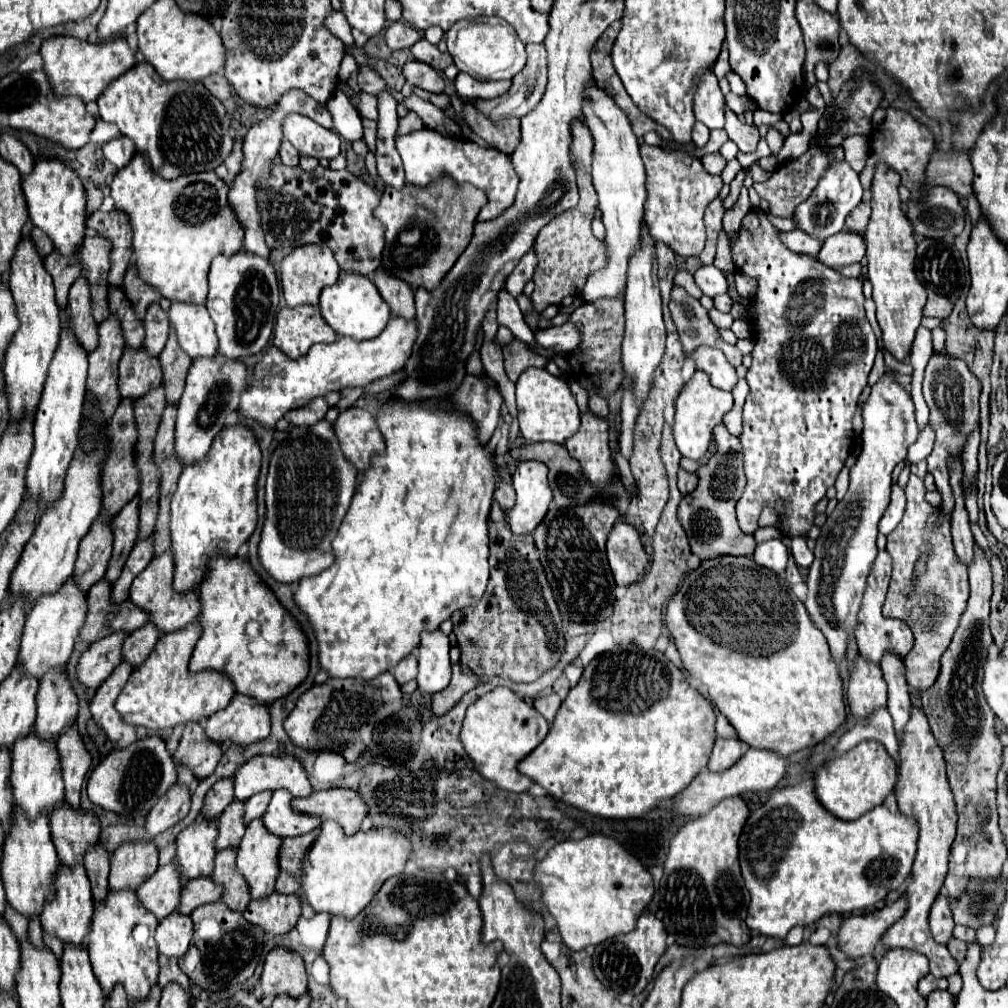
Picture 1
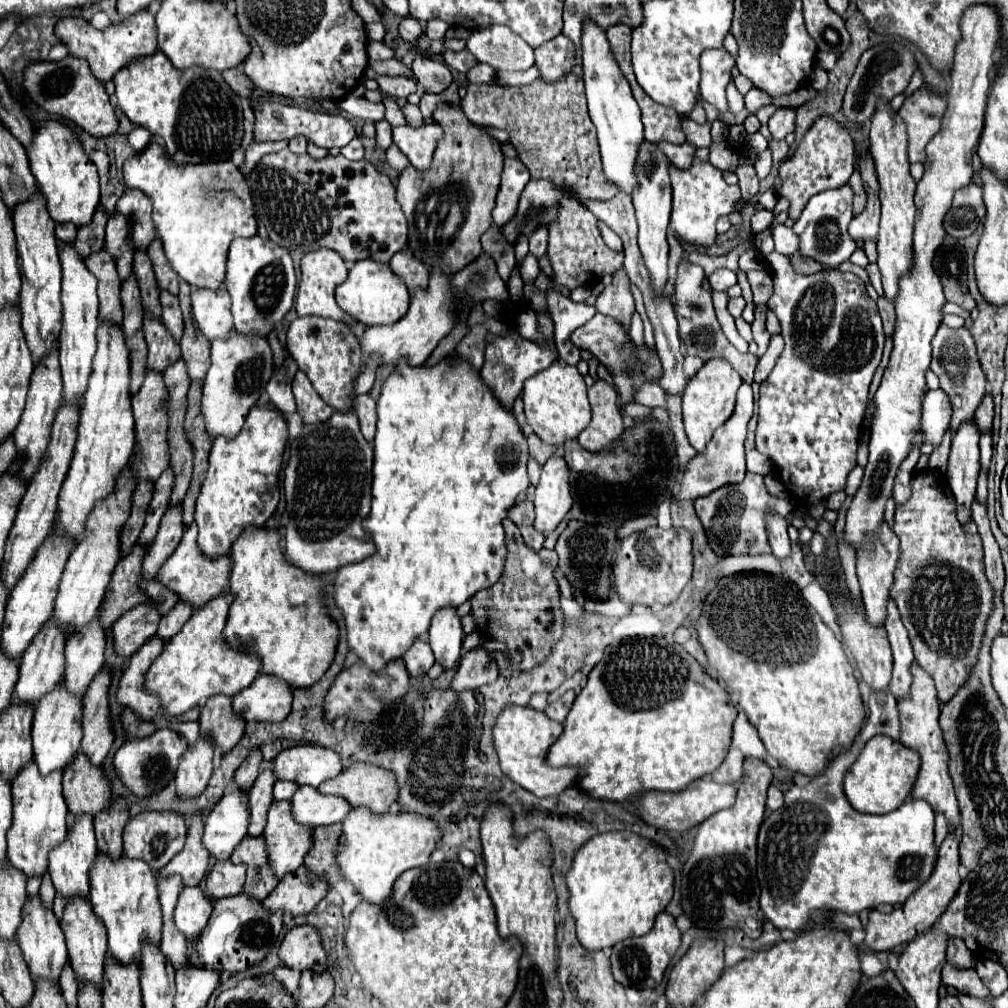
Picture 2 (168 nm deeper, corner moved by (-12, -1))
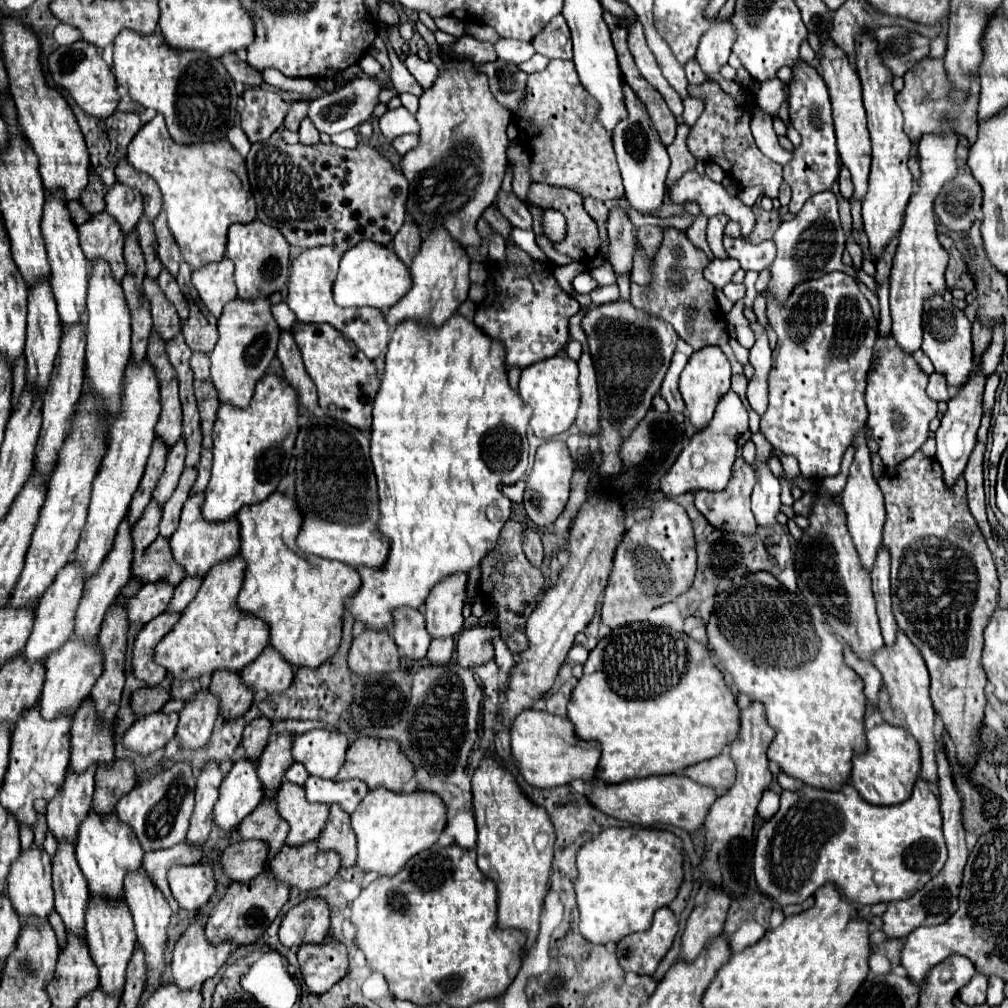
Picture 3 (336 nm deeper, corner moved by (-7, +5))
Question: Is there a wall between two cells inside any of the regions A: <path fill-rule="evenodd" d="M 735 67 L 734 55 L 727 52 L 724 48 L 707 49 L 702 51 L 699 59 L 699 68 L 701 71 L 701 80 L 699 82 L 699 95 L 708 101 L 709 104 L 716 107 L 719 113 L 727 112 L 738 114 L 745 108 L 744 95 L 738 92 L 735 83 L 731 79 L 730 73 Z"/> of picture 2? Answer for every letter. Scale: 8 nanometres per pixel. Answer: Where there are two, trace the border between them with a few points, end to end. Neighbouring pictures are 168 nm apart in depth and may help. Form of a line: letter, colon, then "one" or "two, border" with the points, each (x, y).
A: two, border (732, 80), (725, 87), (725, 97), (729, 109)

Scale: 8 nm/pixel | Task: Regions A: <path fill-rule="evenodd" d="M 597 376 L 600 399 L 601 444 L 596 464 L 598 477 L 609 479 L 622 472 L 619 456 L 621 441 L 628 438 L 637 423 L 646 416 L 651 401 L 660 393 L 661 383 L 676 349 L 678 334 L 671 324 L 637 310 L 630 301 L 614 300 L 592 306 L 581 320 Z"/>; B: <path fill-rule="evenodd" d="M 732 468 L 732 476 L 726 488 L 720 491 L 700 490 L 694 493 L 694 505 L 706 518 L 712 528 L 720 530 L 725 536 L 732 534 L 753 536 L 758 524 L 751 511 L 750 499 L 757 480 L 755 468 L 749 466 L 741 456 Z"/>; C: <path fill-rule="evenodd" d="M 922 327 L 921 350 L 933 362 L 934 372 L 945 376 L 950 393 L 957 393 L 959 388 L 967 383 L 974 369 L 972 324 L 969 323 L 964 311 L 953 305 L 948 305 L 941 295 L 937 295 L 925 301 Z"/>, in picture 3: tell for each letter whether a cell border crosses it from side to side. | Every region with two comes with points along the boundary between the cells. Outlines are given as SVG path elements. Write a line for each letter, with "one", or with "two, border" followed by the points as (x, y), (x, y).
A: one
B: one
C: one

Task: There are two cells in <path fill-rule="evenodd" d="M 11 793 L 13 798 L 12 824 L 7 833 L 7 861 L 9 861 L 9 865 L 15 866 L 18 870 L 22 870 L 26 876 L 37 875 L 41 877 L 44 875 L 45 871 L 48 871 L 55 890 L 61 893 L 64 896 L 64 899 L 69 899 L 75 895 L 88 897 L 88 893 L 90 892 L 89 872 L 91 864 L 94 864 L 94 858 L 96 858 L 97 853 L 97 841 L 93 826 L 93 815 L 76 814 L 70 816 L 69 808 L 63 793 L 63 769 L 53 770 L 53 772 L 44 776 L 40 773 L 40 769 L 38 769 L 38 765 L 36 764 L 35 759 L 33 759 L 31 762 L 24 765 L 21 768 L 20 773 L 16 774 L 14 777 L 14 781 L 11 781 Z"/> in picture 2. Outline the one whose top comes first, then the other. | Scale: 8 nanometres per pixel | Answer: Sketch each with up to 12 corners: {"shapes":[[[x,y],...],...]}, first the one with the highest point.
{"shapes":[[[63,769],[11,781],[7,861],[43,876],[68,832]],[[93,815],[70,816],[47,871],[64,899],[88,897]]]}

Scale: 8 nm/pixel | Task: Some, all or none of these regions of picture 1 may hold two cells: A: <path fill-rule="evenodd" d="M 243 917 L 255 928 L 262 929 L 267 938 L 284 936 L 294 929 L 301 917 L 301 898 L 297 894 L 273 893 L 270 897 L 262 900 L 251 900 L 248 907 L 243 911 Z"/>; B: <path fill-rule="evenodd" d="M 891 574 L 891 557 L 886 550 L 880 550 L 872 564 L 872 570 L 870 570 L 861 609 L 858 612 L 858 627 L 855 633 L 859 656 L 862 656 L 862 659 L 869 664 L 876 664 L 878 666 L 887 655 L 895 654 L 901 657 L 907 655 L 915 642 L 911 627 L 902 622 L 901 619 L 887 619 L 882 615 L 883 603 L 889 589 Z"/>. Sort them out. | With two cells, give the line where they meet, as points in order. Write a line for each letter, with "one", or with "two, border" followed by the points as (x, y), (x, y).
A: one
B: one

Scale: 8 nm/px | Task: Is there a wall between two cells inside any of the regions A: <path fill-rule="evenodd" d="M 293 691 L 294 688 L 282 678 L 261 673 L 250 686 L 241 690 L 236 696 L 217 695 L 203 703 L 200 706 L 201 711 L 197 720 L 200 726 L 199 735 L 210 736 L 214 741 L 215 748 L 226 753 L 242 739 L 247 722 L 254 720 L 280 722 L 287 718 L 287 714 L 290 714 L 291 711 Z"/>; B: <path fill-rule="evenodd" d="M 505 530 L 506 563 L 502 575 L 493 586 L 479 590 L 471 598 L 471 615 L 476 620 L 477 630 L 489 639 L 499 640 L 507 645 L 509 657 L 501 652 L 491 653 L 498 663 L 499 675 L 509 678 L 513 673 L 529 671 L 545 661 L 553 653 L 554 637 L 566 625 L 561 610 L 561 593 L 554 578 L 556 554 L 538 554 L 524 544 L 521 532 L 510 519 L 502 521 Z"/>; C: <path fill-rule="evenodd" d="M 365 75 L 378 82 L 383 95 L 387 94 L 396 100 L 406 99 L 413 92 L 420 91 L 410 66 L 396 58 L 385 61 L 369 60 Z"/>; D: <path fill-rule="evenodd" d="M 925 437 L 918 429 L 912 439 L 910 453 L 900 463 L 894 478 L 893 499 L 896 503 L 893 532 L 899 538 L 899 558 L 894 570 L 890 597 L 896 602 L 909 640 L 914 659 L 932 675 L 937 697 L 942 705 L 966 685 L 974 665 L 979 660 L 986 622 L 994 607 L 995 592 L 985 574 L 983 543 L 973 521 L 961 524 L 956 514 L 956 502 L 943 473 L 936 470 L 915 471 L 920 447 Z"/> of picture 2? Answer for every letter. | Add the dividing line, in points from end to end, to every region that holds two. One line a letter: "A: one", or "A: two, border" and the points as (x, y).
A: two, border (233, 697), (233, 711), (246, 722)
B: one
C: two, border (368, 67), (379, 74), (407, 75), (414, 80)
D: two, border (914, 470), (909, 479), (909, 496), (904, 502), (896, 505)

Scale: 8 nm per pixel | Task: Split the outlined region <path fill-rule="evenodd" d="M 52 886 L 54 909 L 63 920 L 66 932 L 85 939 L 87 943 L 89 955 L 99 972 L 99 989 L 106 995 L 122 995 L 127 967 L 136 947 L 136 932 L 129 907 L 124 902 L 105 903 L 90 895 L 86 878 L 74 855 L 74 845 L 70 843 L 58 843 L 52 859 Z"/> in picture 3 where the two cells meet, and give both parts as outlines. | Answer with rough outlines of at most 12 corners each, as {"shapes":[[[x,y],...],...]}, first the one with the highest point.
{"shapes":[[[73,844],[52,859],[54,909],[84,939],[90,891]],[[90,895],[85,943],[99,989],[122,995],[136,947],[126,903]]]}

